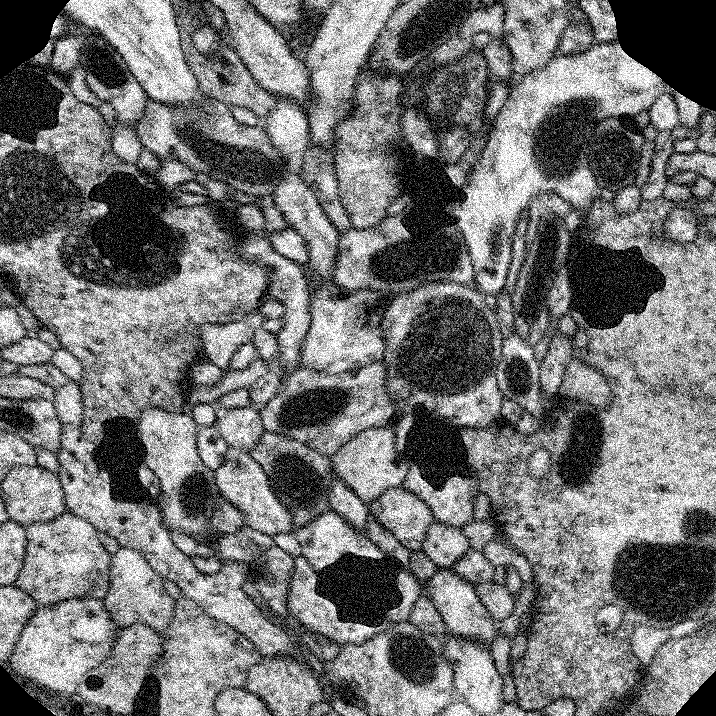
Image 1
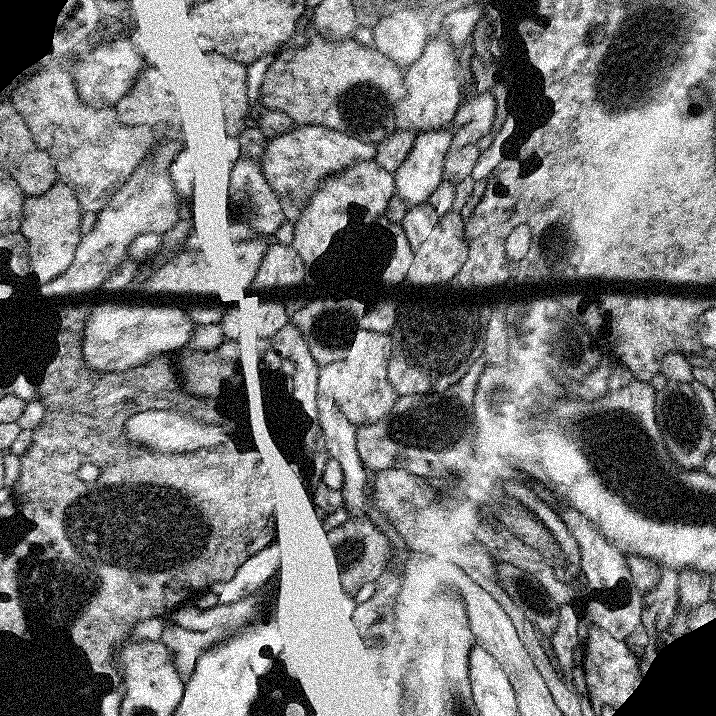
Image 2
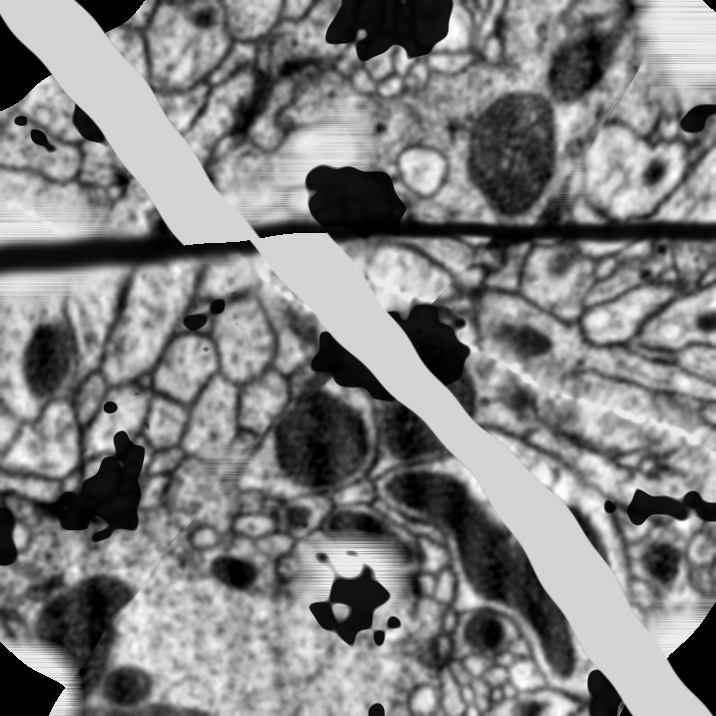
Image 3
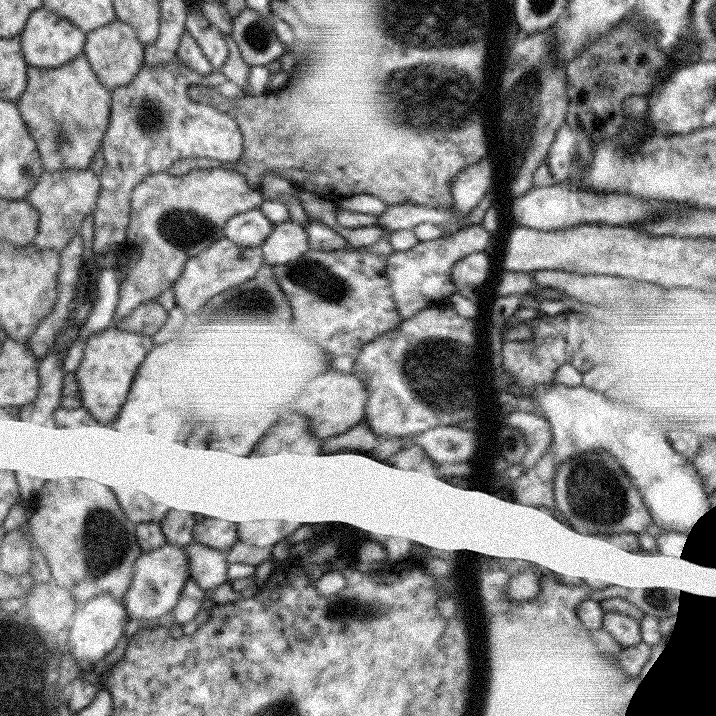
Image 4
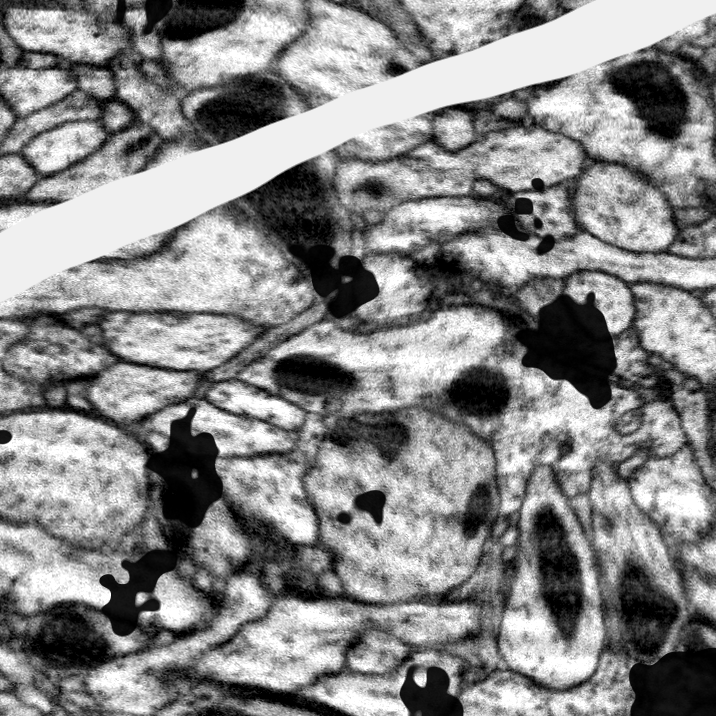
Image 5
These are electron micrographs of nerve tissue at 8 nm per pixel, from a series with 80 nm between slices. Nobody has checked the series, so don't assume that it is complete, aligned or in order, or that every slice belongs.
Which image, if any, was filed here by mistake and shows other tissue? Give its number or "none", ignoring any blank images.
5

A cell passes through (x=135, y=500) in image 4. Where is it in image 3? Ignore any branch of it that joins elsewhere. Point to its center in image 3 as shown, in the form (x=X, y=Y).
(x=167, y=277)

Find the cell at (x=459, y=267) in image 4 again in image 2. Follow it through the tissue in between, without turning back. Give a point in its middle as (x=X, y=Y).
(x=426, y=437)

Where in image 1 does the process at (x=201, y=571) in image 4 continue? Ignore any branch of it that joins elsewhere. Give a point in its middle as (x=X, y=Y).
(x=472, y=566)

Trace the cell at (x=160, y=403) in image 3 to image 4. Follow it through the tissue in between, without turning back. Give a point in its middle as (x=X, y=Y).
(x=217, y=534)

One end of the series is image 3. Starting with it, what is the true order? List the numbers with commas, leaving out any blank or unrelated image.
3, 2, 1, 4

